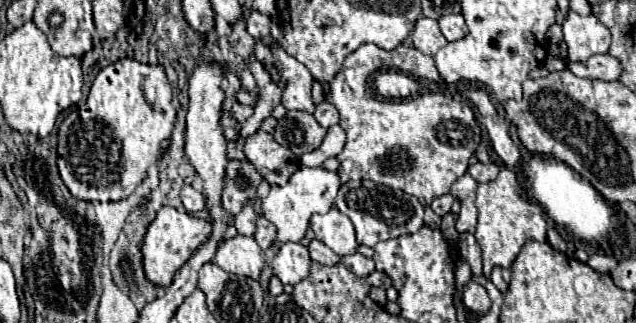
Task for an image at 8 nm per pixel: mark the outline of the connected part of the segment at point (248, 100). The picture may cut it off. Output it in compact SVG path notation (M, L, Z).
M240 86L234 98L236 98L236 102L240 102L240 104L244 104L244 106L256 106L256 102L258 102L258 98L260 98L260 92L252 94L252 92L248 92L244 86Z

